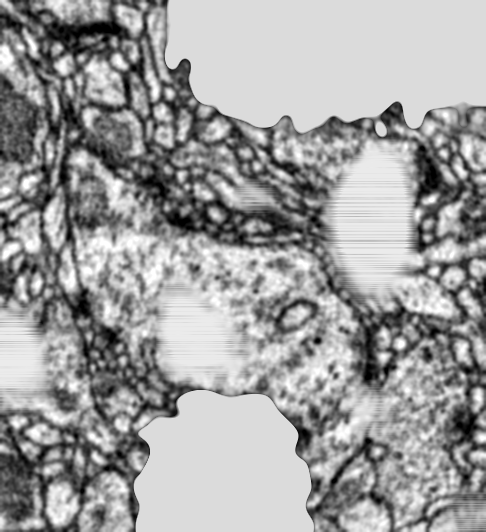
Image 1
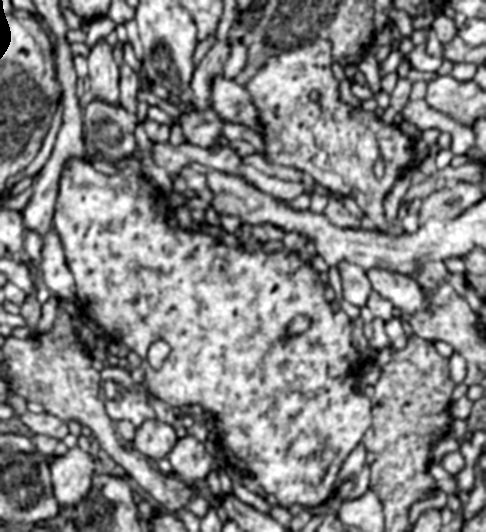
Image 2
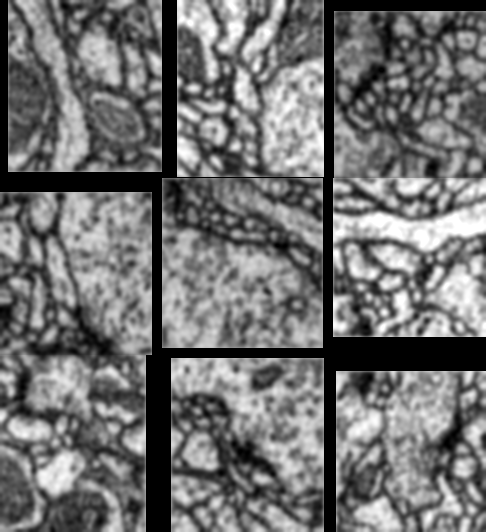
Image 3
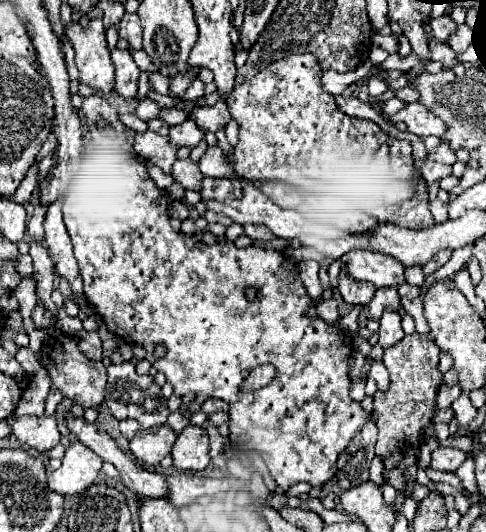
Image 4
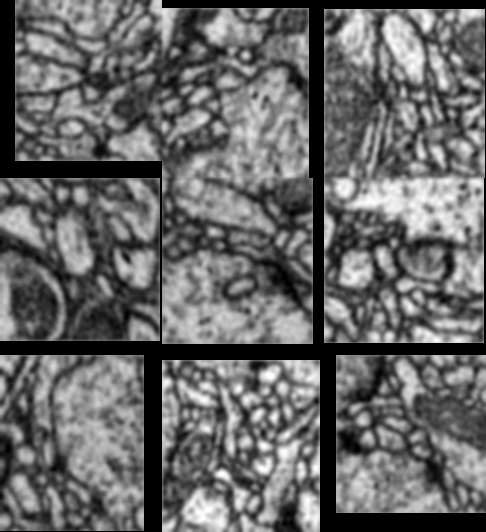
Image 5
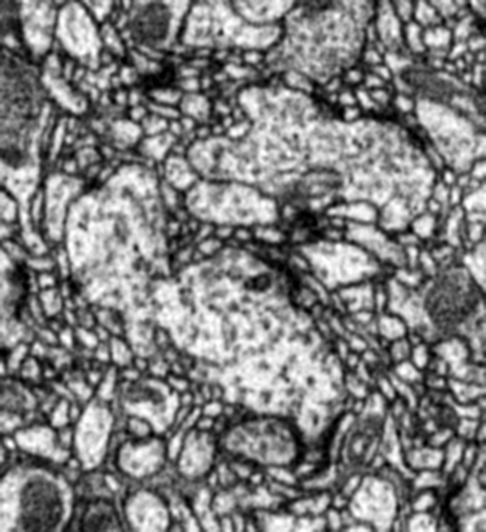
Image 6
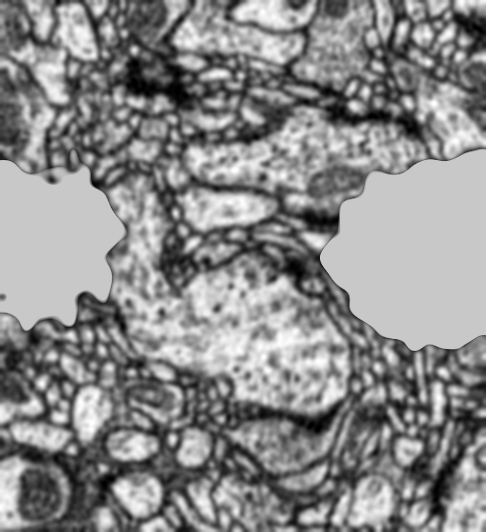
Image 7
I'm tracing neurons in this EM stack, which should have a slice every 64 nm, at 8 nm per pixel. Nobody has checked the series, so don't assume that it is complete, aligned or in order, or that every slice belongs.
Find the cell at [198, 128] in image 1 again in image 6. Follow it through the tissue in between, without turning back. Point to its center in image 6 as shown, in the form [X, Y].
[157, 147]

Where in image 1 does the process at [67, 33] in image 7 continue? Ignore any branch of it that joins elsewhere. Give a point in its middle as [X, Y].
[105, 86]

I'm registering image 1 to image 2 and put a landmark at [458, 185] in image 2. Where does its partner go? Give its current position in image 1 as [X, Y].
[481, 197]

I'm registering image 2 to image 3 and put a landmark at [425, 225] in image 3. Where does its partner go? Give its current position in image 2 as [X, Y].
[404, 242]

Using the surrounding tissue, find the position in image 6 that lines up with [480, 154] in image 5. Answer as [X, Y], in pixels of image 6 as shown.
[155, 140]

